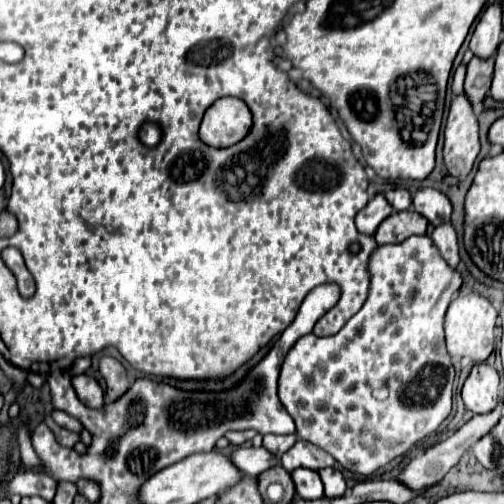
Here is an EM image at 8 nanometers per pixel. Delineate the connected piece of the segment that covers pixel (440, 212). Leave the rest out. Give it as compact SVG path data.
M426 188L426 190L418 190L418 194L412 198L412 210L424 214L428 224L440 226L442 222L450 220L452 206L442 192L434 188Z

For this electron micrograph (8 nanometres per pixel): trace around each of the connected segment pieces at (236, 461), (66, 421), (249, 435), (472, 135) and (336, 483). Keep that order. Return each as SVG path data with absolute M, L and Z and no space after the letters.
M236 448L230 454L230 462L246 476L260 476L264 470L278 464L278 460L266 452L266 448Z
M52 410L50 416L52 416L52 420L54 420L58 426L62 426L62 428L68 428L68 430L72 430L72 432L80 432L80 430L82 430L80 422L78 422L74 416L70 416L70 414L62 412L62 410Z
M242 430L242 432L228 432L228 434L226 434L226 438L230 440L230 444L234 444L234 446L242 446L242 444L246 444L248 440L252 440L254 436L256 436L254 430Z
M464 94L452 100L444 128L444 164L450 176L464 180L480 152L478 118Z
M324 468L318 472L322 482L324 482L324 492L326 492L326 498L340 498L348 488L346 488L346 482L344 482L344 476L340 470L336 468Z

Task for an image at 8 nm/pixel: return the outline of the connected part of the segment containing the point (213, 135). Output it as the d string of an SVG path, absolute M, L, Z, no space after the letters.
M218 98L200 124L202 142L214 148L228 148L240 142L252 126L252 114L240 98Z

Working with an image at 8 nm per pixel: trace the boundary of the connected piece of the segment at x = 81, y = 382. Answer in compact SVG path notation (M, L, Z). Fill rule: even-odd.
M80 374L80 376L74 376L72 378L72 386L78 394L78 398L90 406L90 408L100 408L104 404L104 390L100 388L100 384L92 378L92 376L86 376L86 374Z

